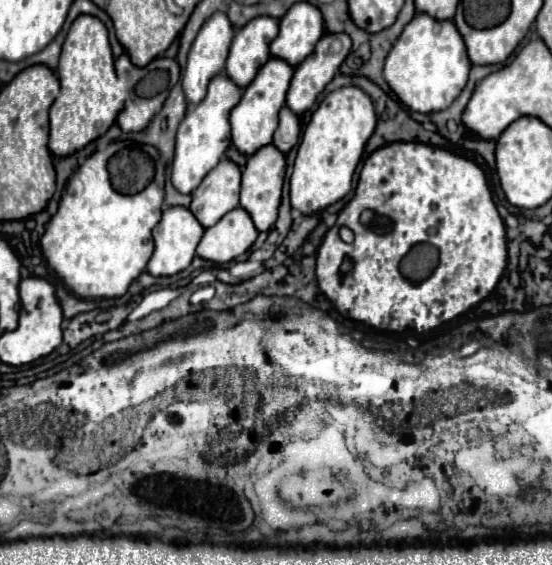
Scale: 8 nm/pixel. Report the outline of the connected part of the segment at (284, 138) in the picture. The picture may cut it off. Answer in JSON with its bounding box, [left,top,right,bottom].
[273,106,301,154]

